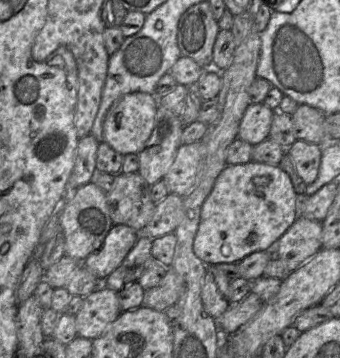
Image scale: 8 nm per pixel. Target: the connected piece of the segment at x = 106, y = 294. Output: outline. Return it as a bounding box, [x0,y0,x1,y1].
[76,285,122,340]

